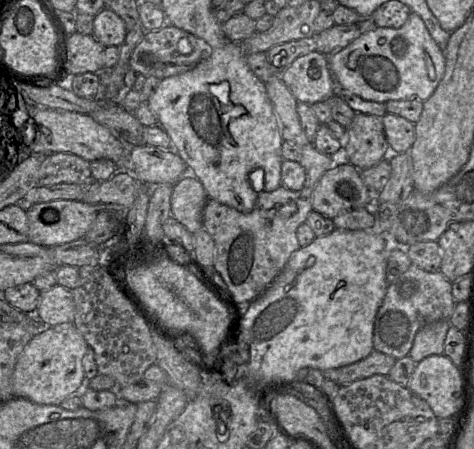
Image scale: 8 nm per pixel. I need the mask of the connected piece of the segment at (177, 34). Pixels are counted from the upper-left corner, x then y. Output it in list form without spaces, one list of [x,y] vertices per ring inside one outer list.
[[[165,24],[161,29],[146,32],[141,42],[134,49],[128,67],[146,77],[154,76],[159,79],[175,76],[196,67],[212,54],[211,46],[186,31],[171,24]]]

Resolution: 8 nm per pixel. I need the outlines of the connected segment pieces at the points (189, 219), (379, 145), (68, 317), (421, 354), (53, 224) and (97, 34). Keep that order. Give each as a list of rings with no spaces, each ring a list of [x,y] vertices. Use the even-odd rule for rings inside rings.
[[[188,171],[173,185],[171,216],[193,234],[204,228],[203,211],[208,200],[200,180]]]
[[[356,113],[347,128],[343,148],[350,164],[359,170],[368,169],[388,159],[390,147],[382,117]]]
[[[59,284],[40,291],[39,303],[33,315],[46,327],[73,323],[75,301],[72,291]]]
[[[449,320],[424,325],[416,333],[408,355],[416,364],[428,356],[443,355],[444,342],[450,326]]]
[[[67,199],[34,204],[26,210],[29,241],[37,245],[51,247],[83,238],[103,209],[104,207],[95,207],[82,201]]]
[[[109,8],[94,16],[93,25],[93,37],[104,47],[119,47],[126,38],[124,21]]]

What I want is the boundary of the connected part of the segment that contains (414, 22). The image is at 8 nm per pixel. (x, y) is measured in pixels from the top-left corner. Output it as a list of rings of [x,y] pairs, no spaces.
[[[415,12],[410,13],[405,24],[398,28],[377,27],[351,42],[328,57],[330,70],[342,90],[367,101],[386,103],[390,100],[419,99],[426,101],[434,93],[445,73],[445,56],[430,35],[424,21]]]

